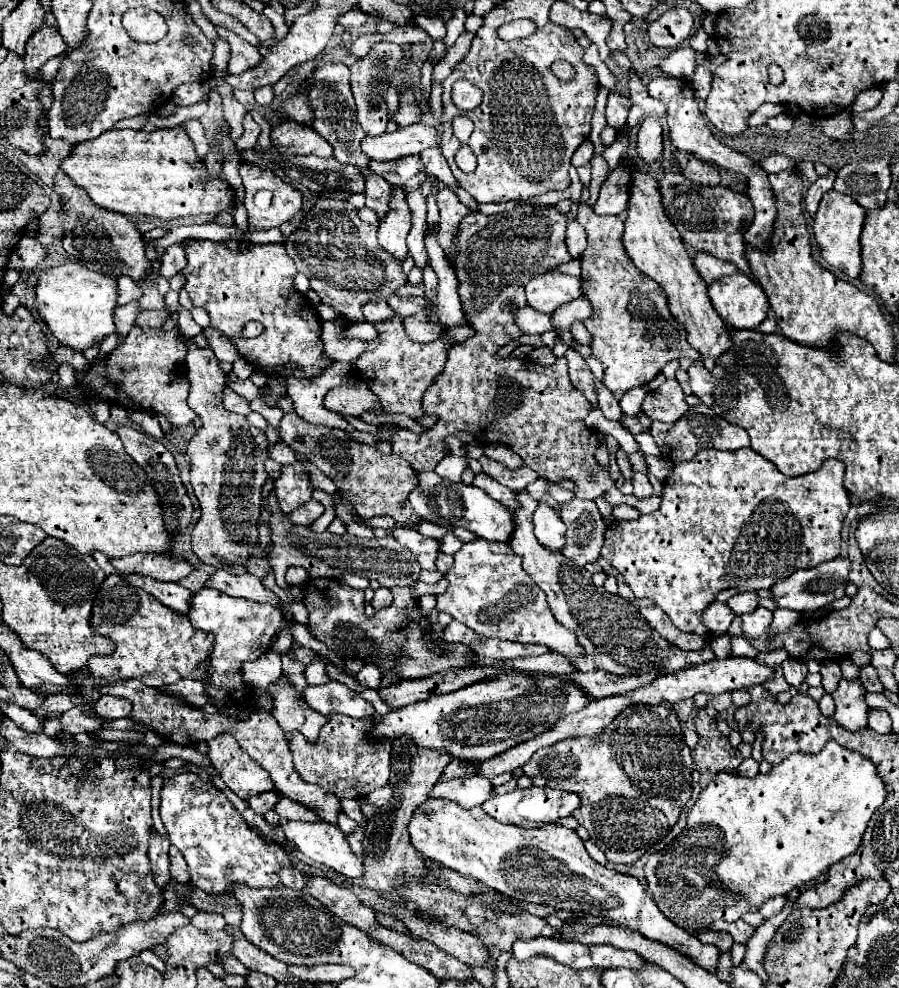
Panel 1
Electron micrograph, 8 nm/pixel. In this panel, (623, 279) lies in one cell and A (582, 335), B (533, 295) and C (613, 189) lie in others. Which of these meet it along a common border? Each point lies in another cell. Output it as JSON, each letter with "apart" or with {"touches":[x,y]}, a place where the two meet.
{"A":{"touches":[589,332]},"B":{"touches":[580,287]},"C":{"touches":[603,215]}}

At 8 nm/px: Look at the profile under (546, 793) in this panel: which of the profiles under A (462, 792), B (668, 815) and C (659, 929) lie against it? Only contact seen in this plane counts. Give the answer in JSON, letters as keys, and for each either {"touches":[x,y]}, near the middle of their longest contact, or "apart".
{"A":{"touches":[489,799]},"B":{"touches":[563,790]},"C":{"touches":[511,823]}}

